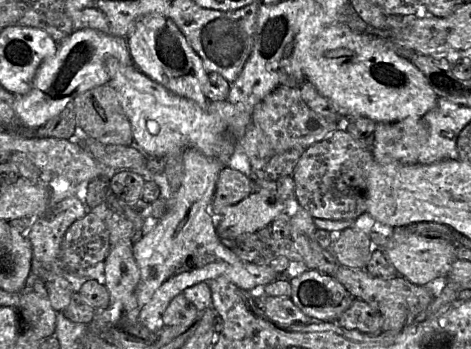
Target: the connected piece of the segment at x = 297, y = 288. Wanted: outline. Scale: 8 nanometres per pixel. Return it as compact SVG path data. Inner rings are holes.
M305 269L289 280L290 299L307 316L334 322L351 306L354 297L332 275Z

